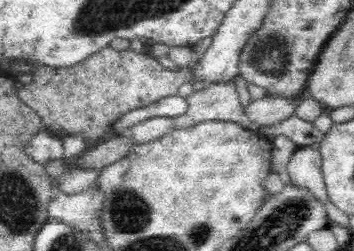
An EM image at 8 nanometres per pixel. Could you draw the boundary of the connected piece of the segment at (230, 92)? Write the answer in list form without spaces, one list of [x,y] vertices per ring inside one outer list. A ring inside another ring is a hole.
[[[233,81],[207,84],[187,98],[189,109],[185,113],[170,117],[173,130],[186,130],[187,127],[201,124],[204,120],[227,120],[251,130],[259,129],[259,125],[251,123],[245,117]]]

